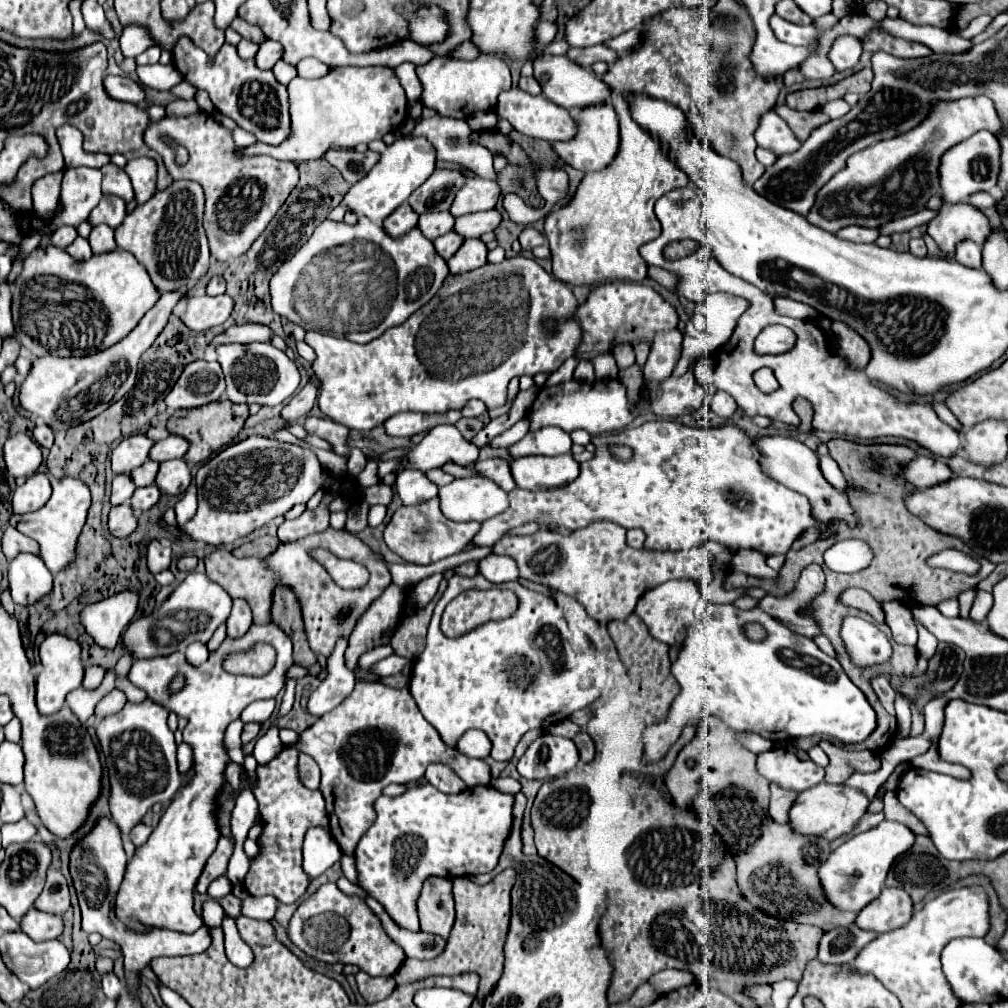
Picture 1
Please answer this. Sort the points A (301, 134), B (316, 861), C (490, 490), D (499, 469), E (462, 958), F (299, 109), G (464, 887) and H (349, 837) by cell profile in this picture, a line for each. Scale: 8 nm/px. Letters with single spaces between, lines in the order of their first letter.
A F
B
C
D
E G
H

